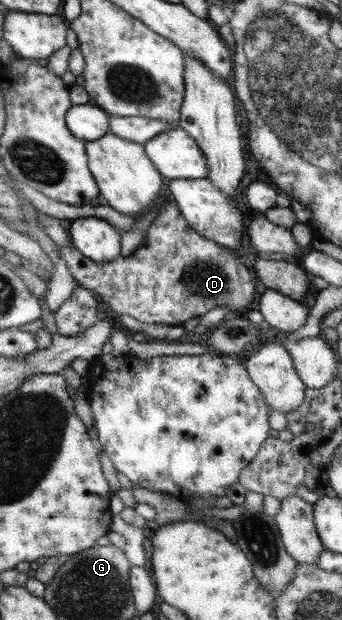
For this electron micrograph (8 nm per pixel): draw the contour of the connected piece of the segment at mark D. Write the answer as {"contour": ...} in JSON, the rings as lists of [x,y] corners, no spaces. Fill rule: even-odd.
{"contour":[[[174,201],[159,208],[144,241],[131,256],[97,264],[72,245],[58,249],[78,284],[101,296],[113,312],[129,314],[137,322],[182,326],[187,320],[199,318],[216,306],[231,309],[224,320],[237,316],[244,318],[259,297],[255,293],[251,266],[247,267],[227,248],[196,233]]]}

